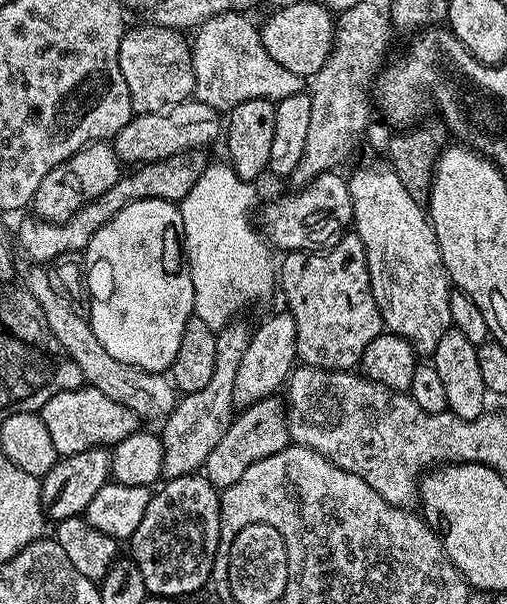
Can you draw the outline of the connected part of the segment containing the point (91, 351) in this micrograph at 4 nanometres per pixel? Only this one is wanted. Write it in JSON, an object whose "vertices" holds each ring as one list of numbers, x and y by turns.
{"vertices":[[39,265,31,268,33,268,31,273,23,281,23,287,39,303,39,307,42,307,48,327,79,367,82,380,90,388,101,391,107,399,123,403,123,407,127,407,127,411,131,411,138,419,168,417,179,400,179,394,172,380,165,373,152,373,139,367,131,367,127,363,119,363,119,359,108,354,99,339,95,339,95,333,88,320,82,314,75,312,71,303,67,303,56,294,55,289,51,287,48,270]]}

